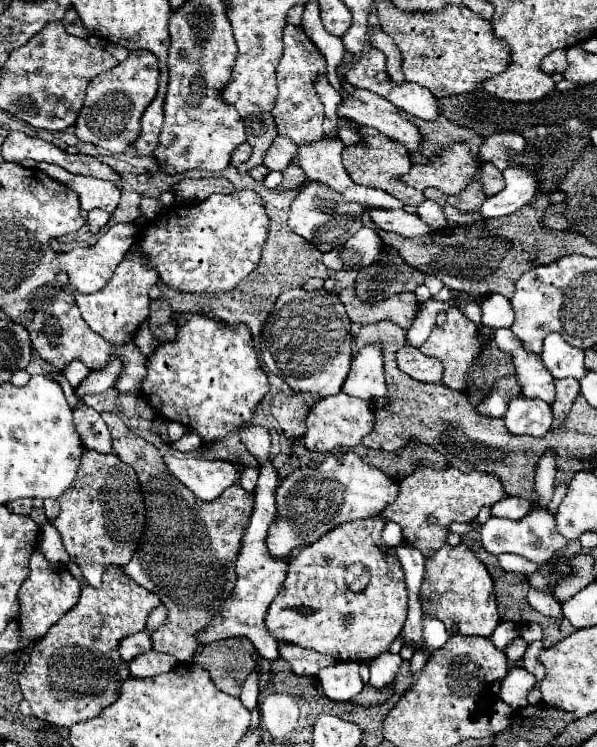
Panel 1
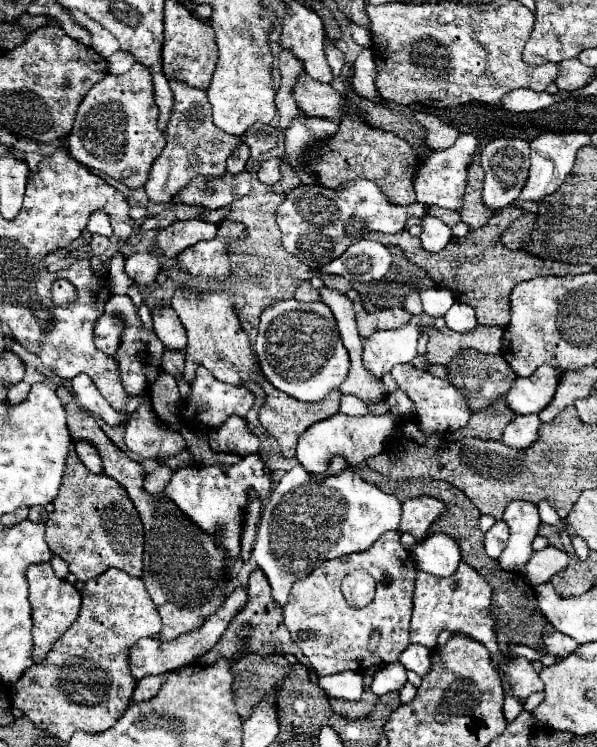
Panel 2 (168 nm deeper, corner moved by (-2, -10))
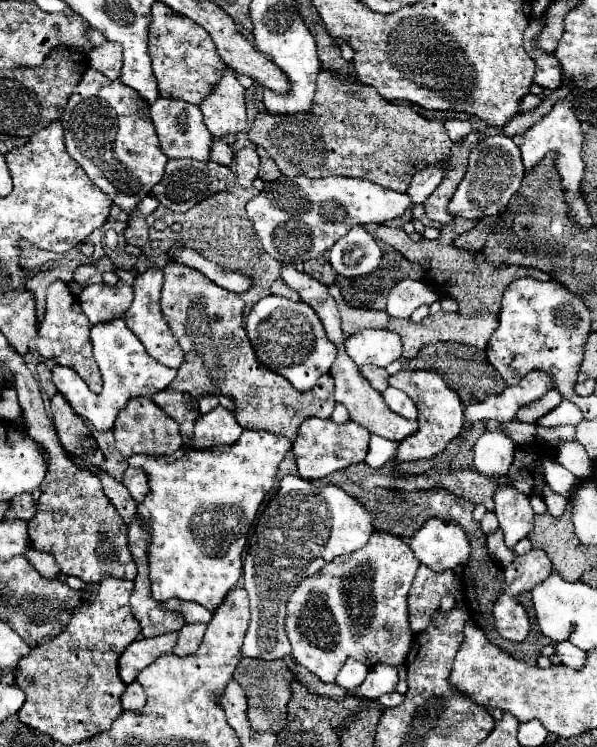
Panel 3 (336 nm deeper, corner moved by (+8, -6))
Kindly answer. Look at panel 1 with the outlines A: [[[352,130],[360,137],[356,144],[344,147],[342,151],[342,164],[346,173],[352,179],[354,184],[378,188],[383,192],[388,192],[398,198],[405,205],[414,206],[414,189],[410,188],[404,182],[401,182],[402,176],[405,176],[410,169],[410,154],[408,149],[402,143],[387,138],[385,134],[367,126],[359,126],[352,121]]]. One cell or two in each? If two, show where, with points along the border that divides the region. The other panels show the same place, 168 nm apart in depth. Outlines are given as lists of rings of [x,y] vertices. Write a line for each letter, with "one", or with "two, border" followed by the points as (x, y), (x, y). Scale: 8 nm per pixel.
A: one

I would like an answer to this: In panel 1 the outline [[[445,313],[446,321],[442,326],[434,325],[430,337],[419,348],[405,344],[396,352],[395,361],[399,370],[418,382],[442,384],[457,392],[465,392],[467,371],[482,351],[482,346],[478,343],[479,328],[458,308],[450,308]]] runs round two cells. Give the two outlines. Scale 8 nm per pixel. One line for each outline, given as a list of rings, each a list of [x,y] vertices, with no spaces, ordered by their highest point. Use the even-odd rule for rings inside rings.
[[[450,308],[446,312],[446,321],[442,326],[434,325],[430,337],[419,346],[420,352],[436,358],[444,367],[441,384],[457,392],[465,392],[467,371],[479,356],[482,346],[478,343],[478,327],[470,322],[458,308]]]
[[[405,344],[396,352],[399,370],[410,378],[427,384],[441,384],[444,367],[439,360],[422,354],[419,348]]]

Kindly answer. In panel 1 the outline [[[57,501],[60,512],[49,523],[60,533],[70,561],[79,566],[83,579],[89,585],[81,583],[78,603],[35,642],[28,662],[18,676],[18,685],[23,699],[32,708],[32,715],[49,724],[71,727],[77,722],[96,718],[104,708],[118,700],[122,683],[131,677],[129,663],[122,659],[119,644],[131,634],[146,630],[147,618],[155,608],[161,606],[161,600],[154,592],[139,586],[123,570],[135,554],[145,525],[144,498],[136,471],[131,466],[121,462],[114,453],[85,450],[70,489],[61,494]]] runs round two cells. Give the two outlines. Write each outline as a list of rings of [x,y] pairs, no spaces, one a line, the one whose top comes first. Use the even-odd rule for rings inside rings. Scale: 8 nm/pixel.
[[[85,450],[70,489],[57,501],[60,512],[49,523],[60,533],[70,561],[79,566],[90,586],[102,585],[106,566],[130,563],[145,525],[144,498],[131,466],[114,453]]]
[[[108,565],[104,569],[102,585],[99,587],[82,584],[80,600],[57,624],[51,626],[40,640],[35,642],[25,668],[18,676],[18,685],[23,699],[29,702],[32,715],[59,727],[71,727],[77,722],[91,720],[102,713],[104,708],[118,700],[122,683],[131,677],[129,663],[122,659],[119,644],[122,639],[146,630],[147,618],[161,600],[154,592],[149,592],[127,574],[123,567]]]

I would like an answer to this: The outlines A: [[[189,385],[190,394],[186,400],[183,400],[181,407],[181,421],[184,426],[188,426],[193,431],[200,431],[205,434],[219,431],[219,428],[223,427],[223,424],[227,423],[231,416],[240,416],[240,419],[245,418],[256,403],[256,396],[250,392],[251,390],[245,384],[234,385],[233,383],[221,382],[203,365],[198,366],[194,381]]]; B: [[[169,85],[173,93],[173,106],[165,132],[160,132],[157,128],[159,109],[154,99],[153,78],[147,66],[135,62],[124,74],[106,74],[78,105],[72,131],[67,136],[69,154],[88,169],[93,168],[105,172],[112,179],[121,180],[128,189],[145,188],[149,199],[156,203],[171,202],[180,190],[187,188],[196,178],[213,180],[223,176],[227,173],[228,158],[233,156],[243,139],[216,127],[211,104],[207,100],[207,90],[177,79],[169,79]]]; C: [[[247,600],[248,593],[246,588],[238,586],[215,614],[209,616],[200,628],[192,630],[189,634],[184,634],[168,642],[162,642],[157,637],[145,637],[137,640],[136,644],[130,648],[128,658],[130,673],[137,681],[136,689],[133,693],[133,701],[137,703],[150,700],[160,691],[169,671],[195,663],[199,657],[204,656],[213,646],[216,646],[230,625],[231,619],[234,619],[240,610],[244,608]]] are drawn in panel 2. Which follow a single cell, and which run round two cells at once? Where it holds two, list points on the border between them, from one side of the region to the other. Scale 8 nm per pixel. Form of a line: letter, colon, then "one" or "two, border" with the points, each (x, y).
A: one
B: two, border (163, 132), (165, 143), (160, 153), (151, 163), (146, 182), (142, 186)
C: two, border (166, 673), (146, 675), (137, 681)

